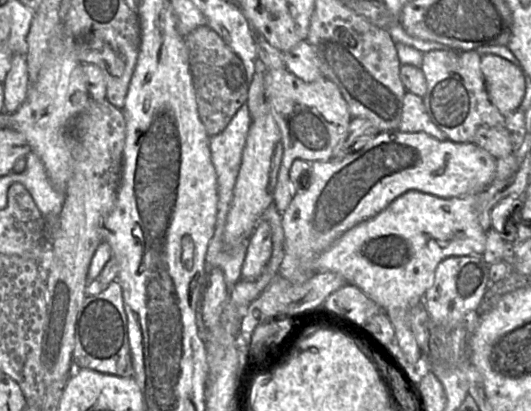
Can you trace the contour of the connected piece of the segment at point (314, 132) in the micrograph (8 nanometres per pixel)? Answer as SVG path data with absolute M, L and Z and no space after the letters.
M285 68L267 71L265 81L266 98L280 130L283 145L274 205L280 213L284 213L295 196L294 185L290 180L292 163L296 159L308 163L329 161L353 117L339 88L326 77L314 82L305 82Z

